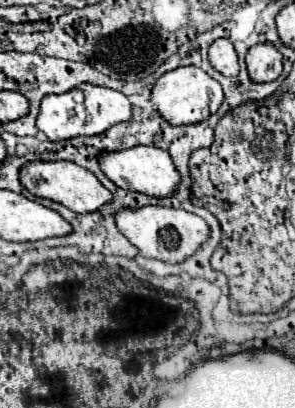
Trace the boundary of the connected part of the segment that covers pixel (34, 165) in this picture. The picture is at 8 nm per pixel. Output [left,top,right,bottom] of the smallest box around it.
[19,160,111,214]

